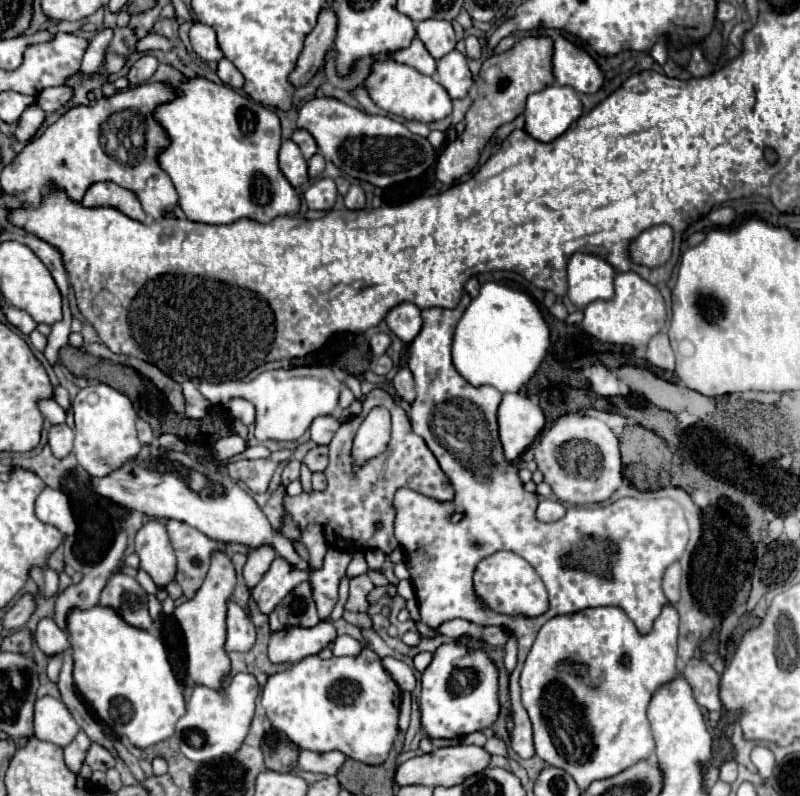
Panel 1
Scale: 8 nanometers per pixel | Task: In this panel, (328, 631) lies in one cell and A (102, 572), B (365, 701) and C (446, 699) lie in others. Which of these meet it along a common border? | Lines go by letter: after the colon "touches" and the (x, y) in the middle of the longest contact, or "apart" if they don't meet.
A: apart
B: touches (303, 658)
C: apart

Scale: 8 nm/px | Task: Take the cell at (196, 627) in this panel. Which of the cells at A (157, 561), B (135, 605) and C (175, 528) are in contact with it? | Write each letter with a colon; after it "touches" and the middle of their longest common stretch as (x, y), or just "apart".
A: apart
B: apart
C: touches (207, 572)

